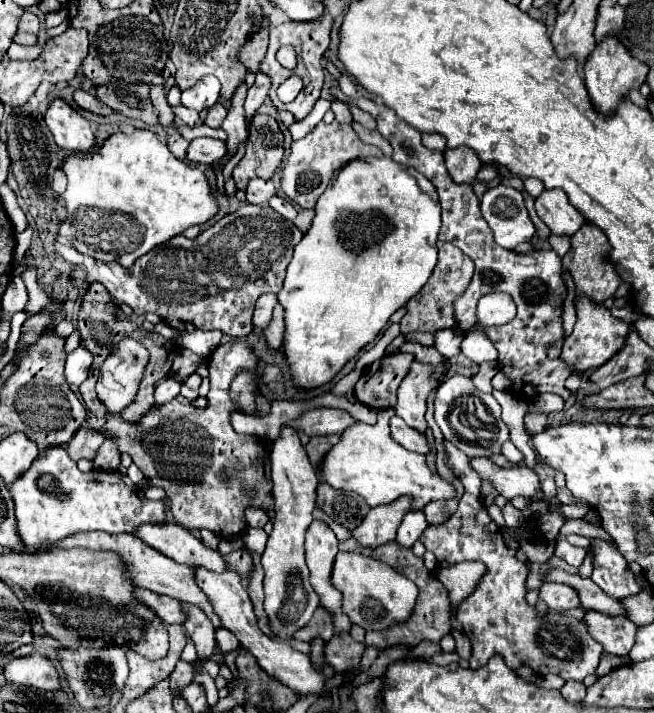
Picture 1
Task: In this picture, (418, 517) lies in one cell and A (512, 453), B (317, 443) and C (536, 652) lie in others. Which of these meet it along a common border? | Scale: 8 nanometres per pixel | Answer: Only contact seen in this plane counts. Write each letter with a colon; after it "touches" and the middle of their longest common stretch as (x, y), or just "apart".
A: apart
B: apart
C: touches (423, 531)

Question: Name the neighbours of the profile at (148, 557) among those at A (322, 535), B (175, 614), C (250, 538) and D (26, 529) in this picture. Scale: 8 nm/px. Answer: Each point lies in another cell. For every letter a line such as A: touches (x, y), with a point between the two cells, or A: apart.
A: apart
B: touches (157, 592)
C: apart
D: touches (89, 531)

